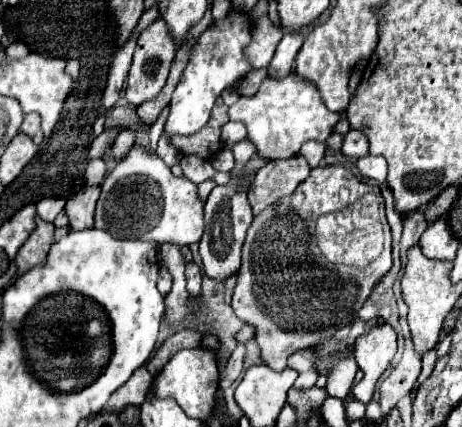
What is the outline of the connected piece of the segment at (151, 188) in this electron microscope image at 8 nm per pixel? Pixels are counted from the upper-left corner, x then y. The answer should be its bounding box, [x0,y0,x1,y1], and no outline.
[95,144,203,244]

